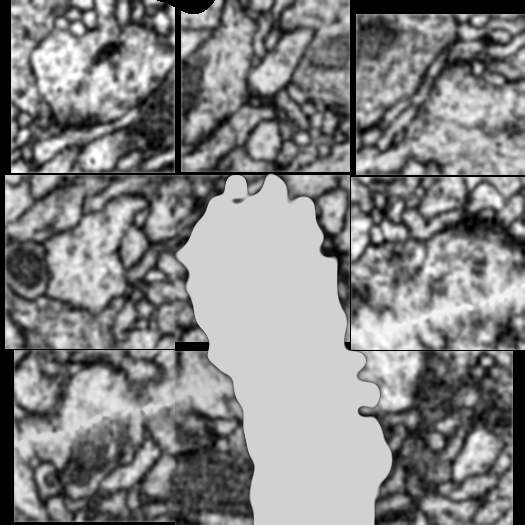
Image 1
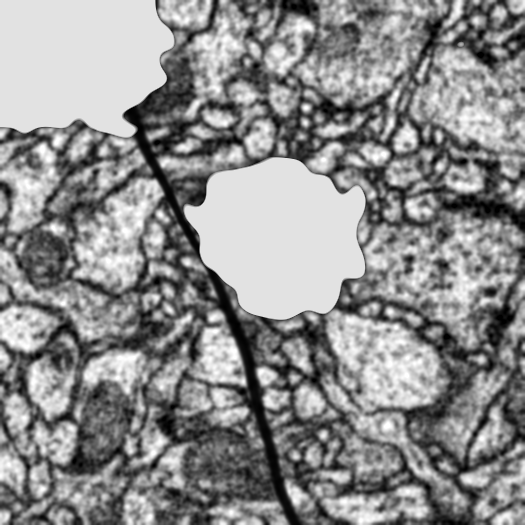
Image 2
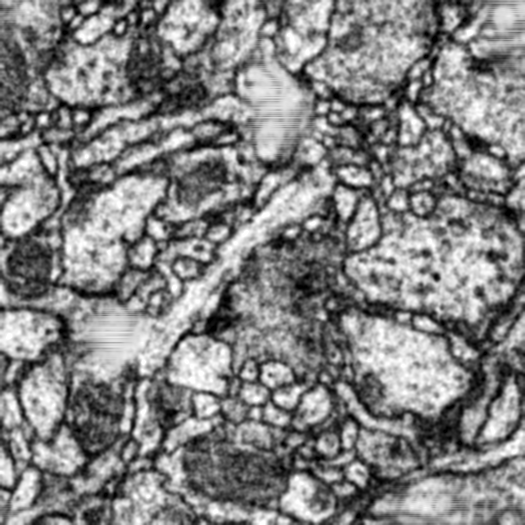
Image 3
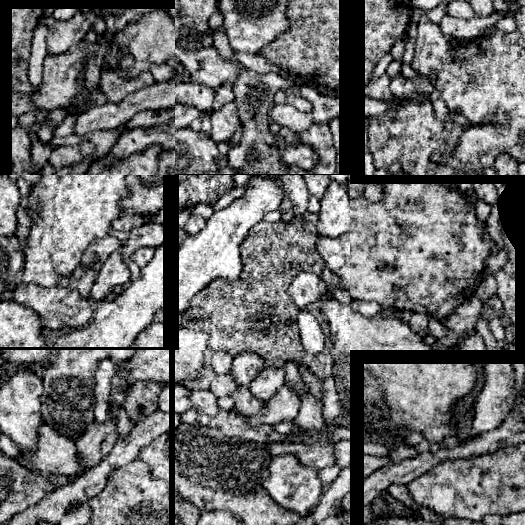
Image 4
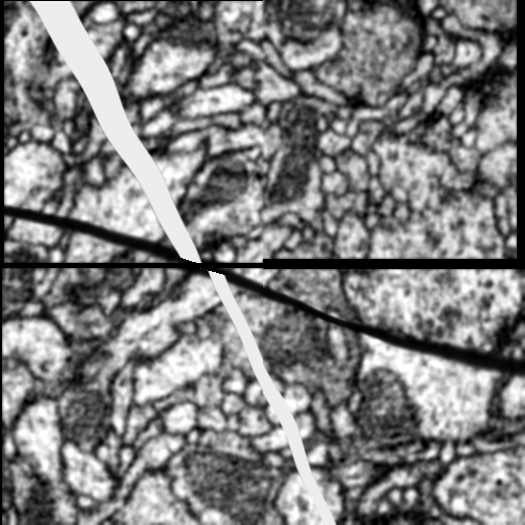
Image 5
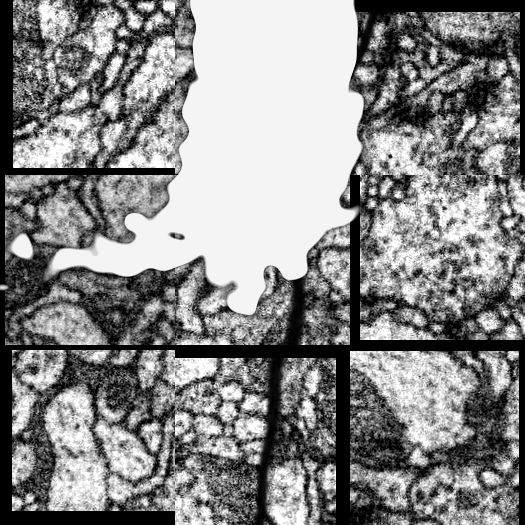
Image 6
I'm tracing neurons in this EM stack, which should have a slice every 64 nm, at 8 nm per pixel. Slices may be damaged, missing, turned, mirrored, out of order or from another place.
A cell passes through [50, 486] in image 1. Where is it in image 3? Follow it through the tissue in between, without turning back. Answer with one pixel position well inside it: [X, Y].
[28, 490]

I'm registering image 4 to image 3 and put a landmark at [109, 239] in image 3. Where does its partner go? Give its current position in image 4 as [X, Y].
[69, 230]

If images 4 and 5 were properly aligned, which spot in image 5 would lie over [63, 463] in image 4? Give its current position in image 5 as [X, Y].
[80, 480]

